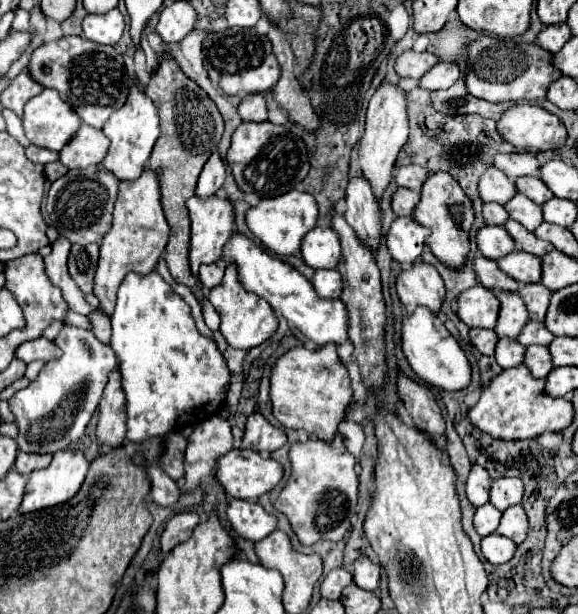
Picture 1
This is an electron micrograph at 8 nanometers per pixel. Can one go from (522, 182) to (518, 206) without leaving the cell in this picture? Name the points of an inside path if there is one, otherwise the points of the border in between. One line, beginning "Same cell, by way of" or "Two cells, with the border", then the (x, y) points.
Two cells, with the border (518, 192), (522, 193), (525, 197), (529, 197), (531, 201), (534, 201), (535, 203), (537, 203), (537, 205), (541, 206)

